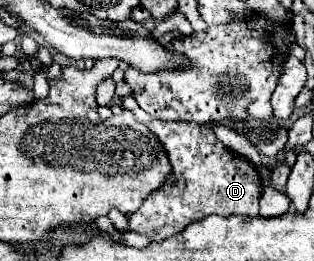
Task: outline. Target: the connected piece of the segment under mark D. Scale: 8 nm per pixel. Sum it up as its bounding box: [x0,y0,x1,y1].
[123,96,263,242]

